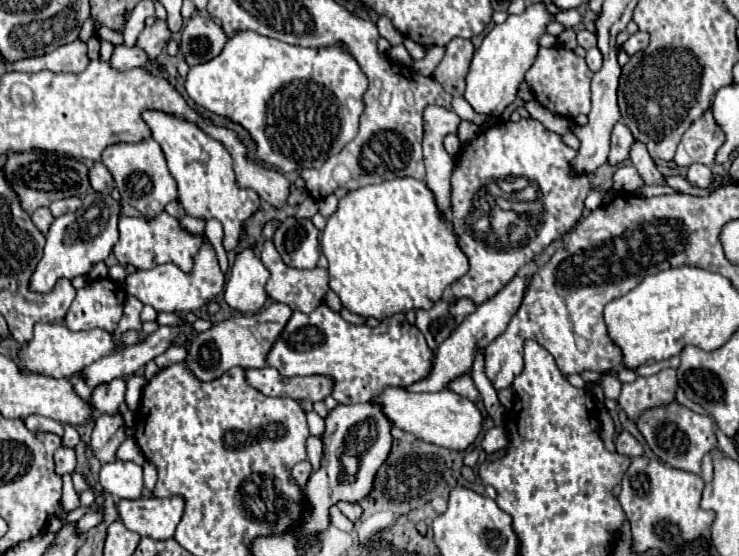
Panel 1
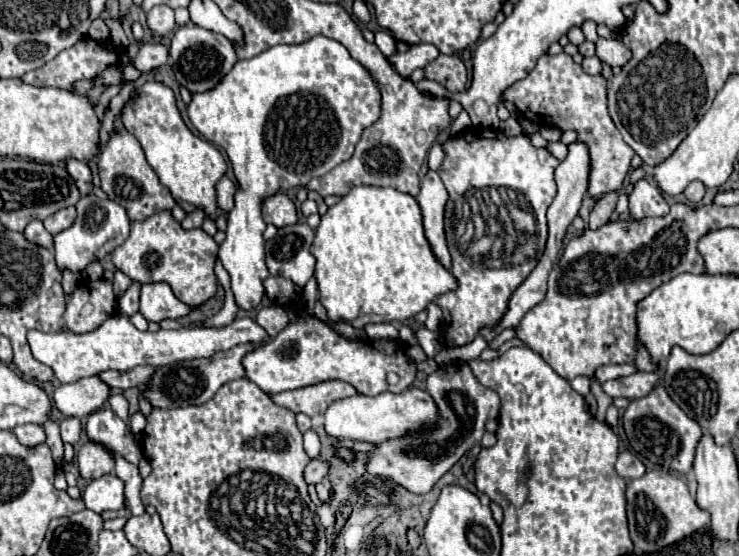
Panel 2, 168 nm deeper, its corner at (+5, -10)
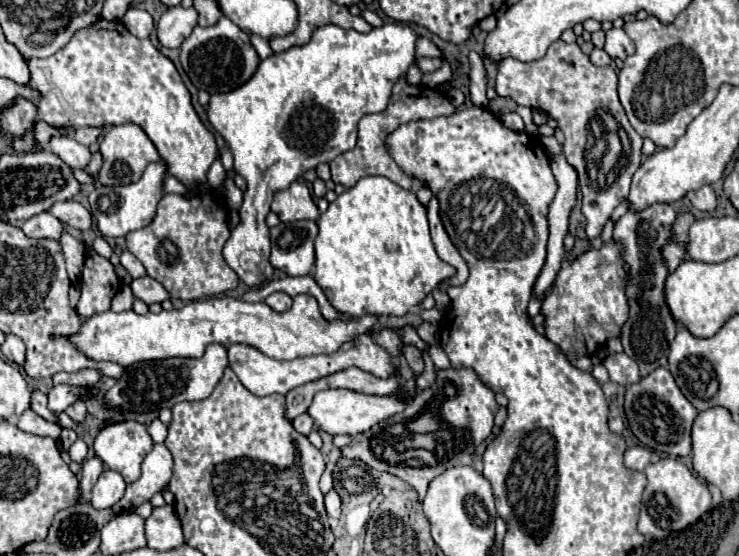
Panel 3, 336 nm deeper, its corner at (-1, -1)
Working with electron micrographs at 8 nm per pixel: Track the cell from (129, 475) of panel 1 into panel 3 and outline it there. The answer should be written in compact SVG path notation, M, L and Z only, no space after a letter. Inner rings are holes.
M106 469L106 471L102 471L102 475L98 477L98 481L92 489L92 501L90 503L96 509L108 509L124 497L124 491L126 491L126 483L124 483L122 475L118 471Z

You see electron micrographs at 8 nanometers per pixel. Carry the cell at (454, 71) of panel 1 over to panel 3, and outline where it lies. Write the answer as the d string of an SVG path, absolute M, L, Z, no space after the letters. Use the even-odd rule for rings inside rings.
M424 57L424 59L418 59L416 63L418 63L418 67L422 69L422 73L432 73L432 71L440 69L444 61L446 61L444 57L436 57L436 59L430 59L430 57Z

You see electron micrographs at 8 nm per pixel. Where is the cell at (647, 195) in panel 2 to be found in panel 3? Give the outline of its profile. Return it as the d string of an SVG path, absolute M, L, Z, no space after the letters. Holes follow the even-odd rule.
M654 203L642 211L628 211L616 221L614 239L624 243L624 261L630 267L630 283L626 295L630 301L630 319L622 331L624 353L636 359L642 377L650 375L658 367L668 365L670 345L676 335L676 321L672 319L664 303L664 281L668 271L664 267L660 247L668 241L670 225L676 219L676 211L670 203Z

